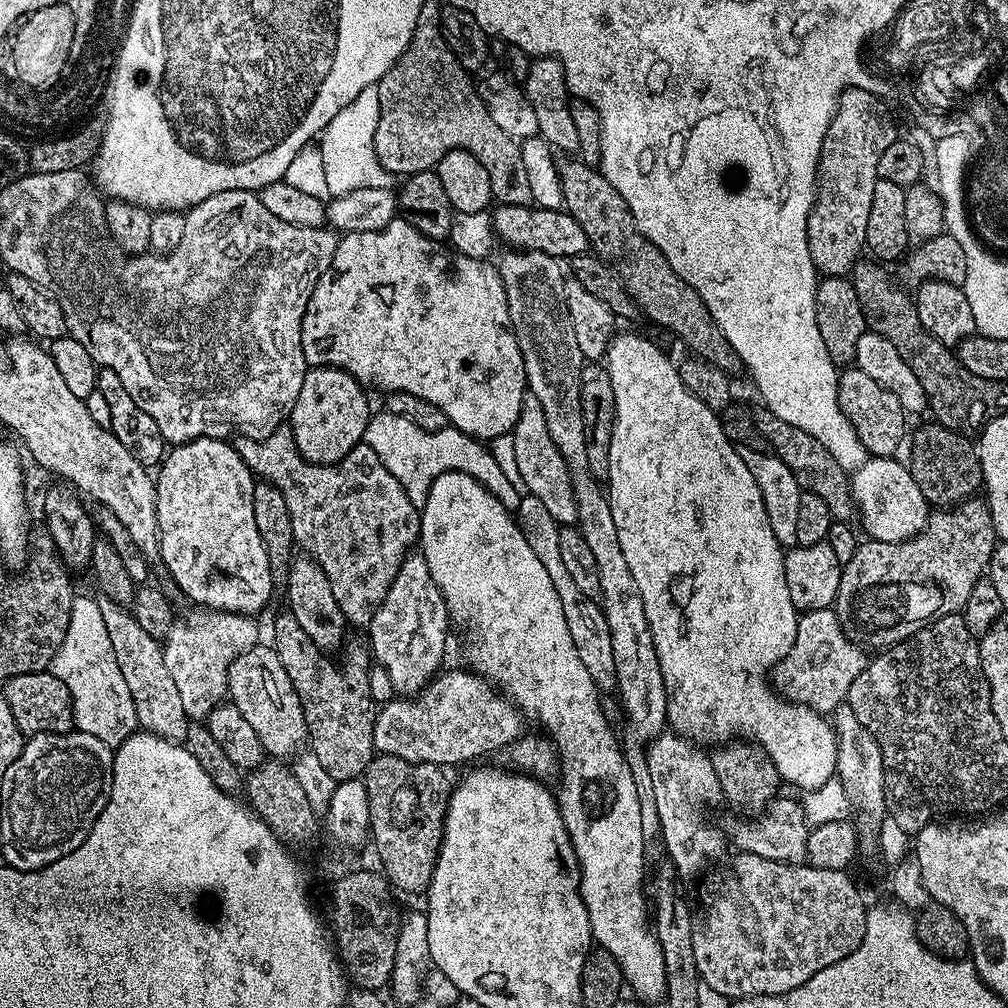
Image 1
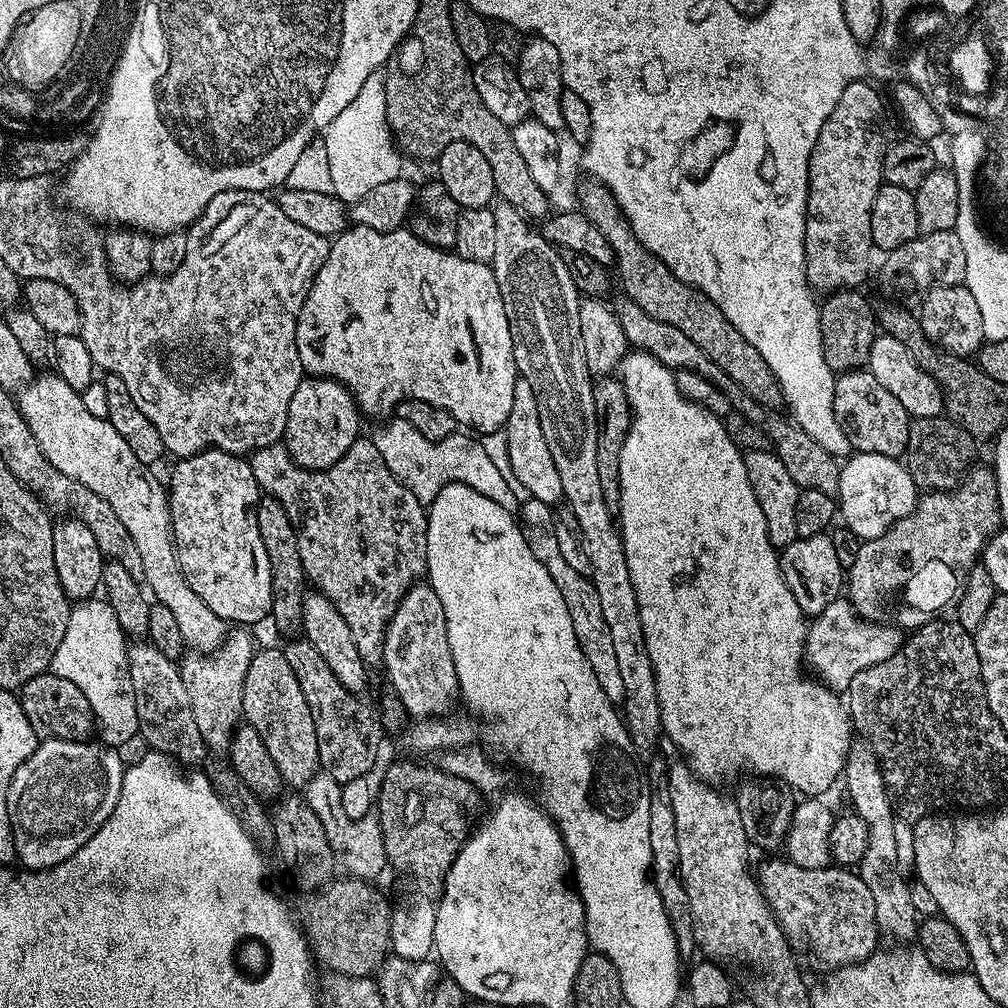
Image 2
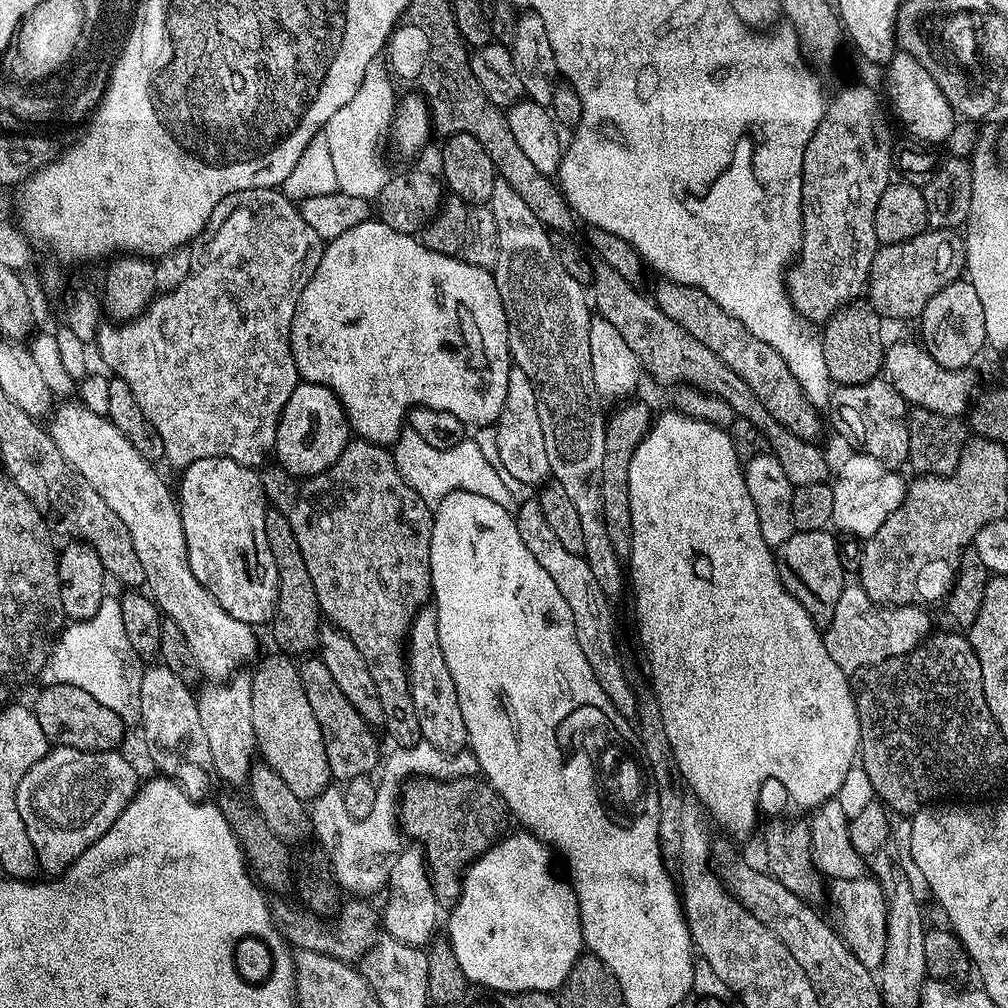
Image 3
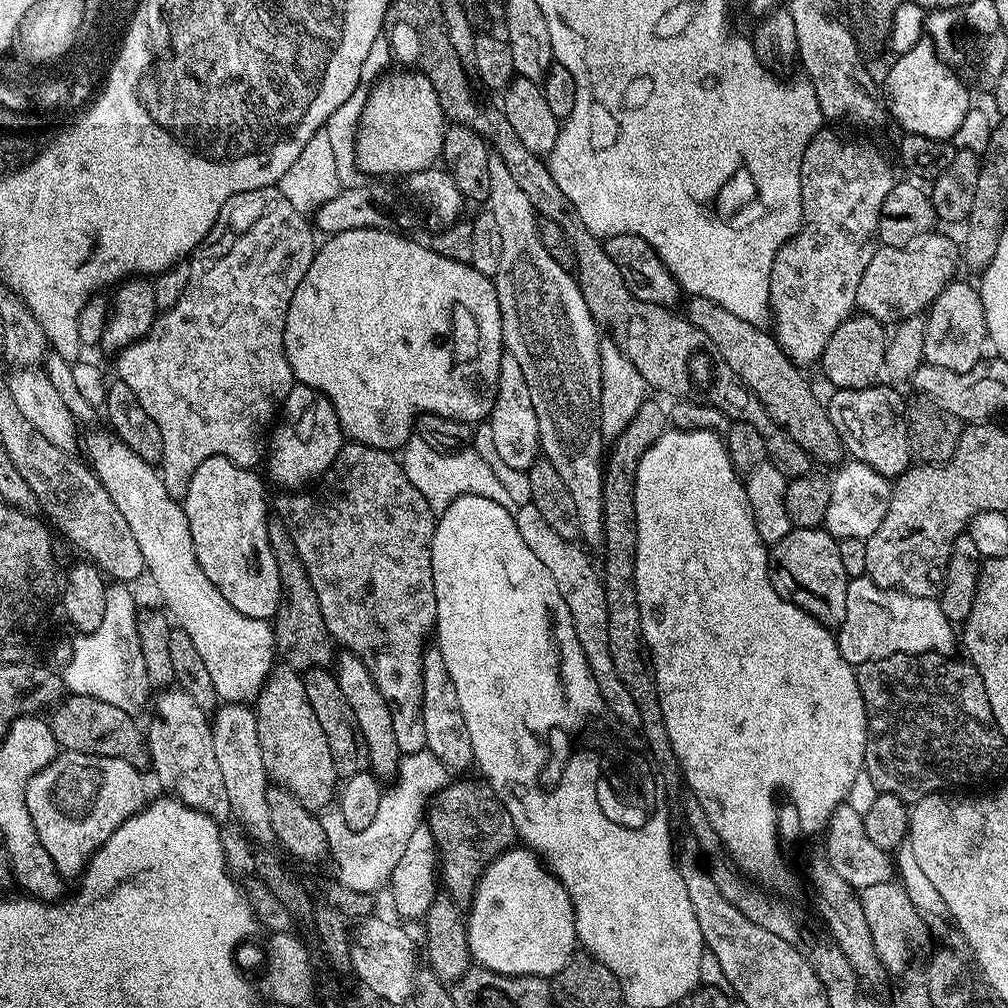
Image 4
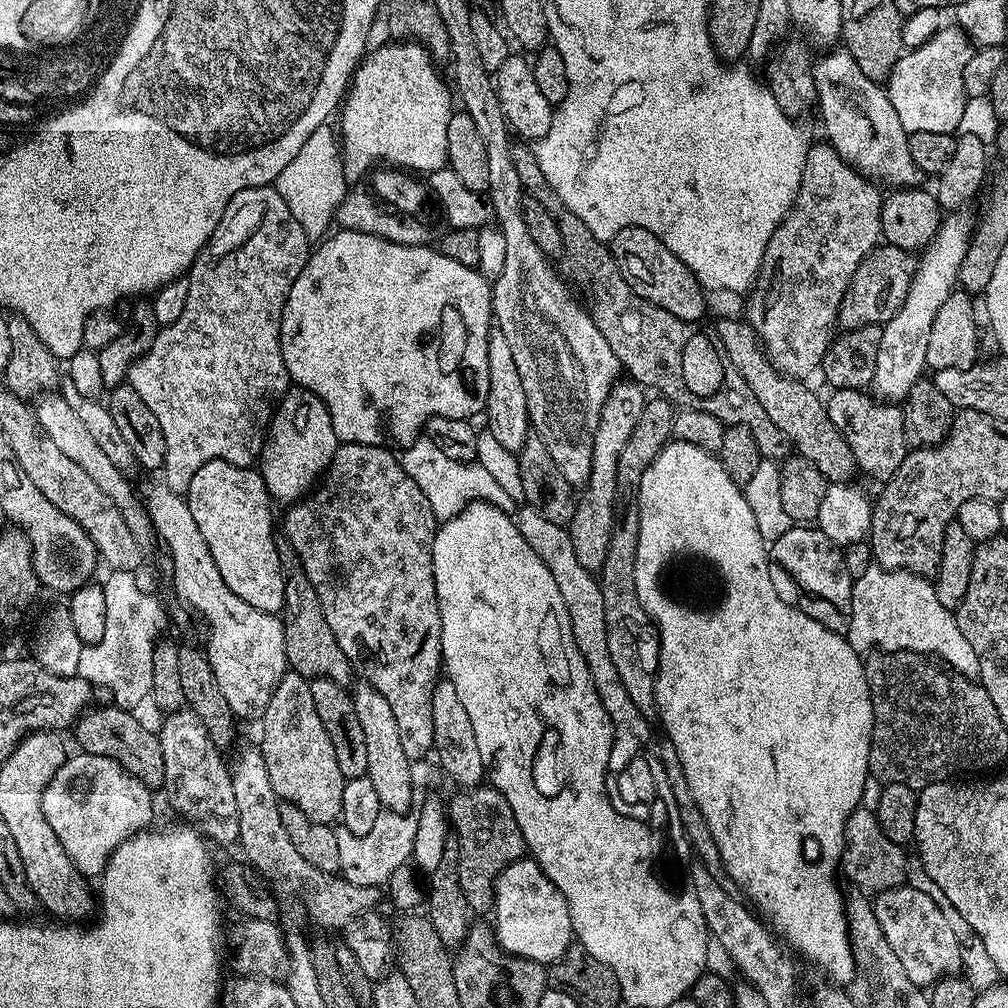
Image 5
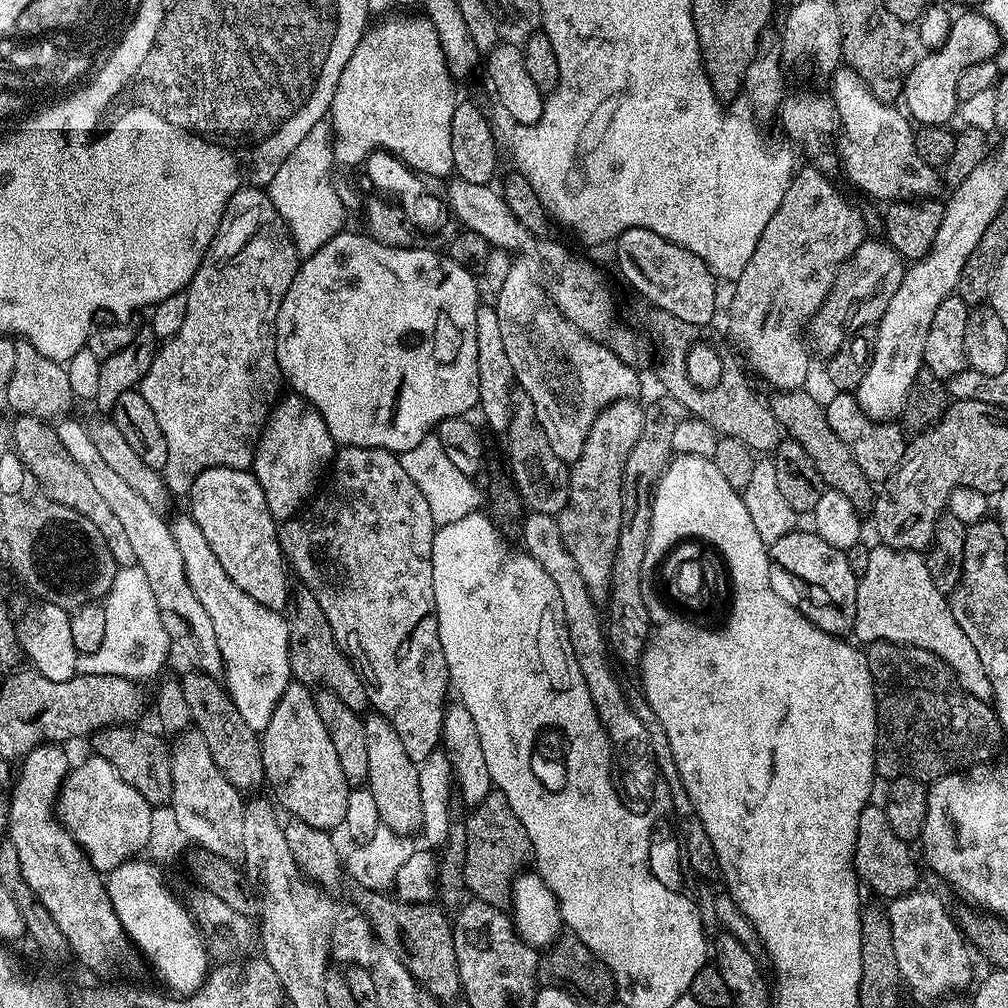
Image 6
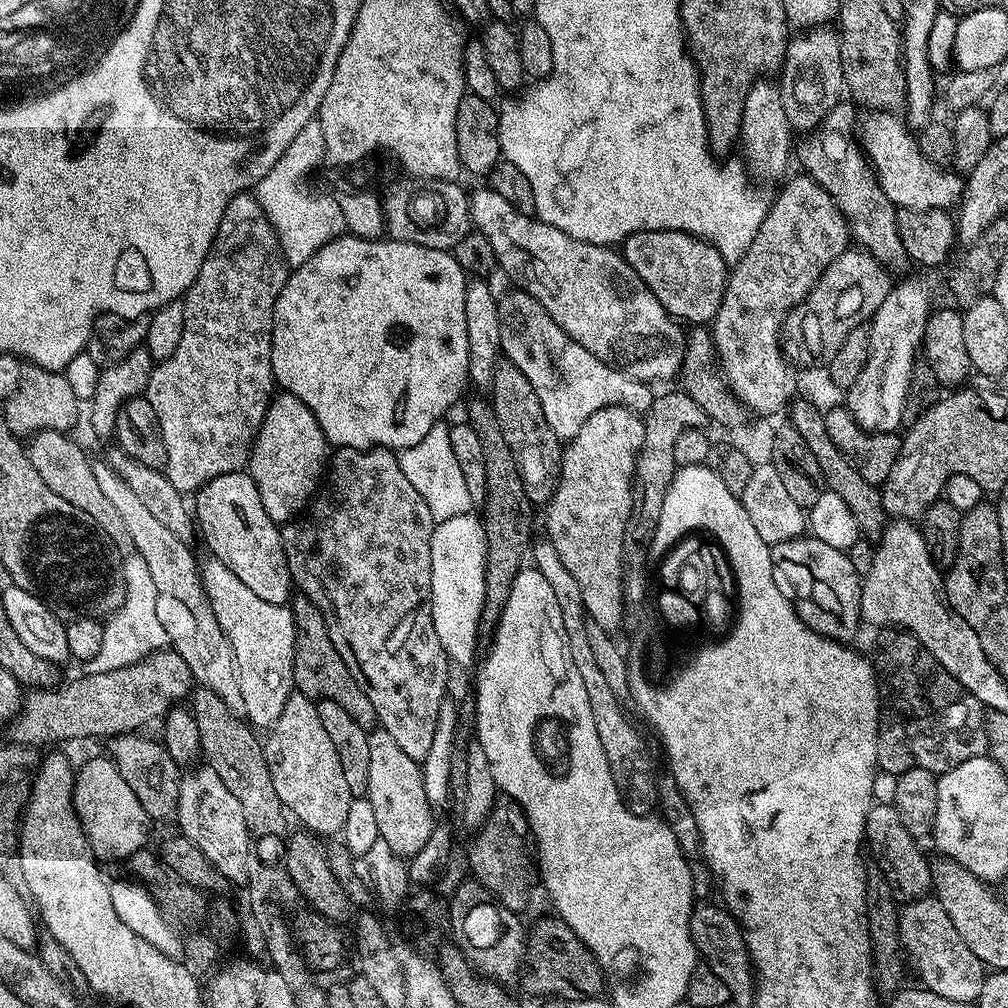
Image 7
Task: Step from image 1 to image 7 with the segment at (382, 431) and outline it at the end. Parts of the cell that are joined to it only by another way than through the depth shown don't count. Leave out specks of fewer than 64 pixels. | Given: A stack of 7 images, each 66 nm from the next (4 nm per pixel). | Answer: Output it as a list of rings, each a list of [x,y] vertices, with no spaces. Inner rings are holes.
[[[441,422],[435,424],[422,438],[422,442],[414,442],[414,446],[399,449],[398,455],[402,474],[422,494],[422,502],[430,506],[433,521],[439,522],[455,516],[466,516],[473,511],[474,502],[470,498],[470,490],[466,490],[466,478],[462,478],[462,469],[458,467],[458,458],[454,458],[454,446],[450,444],[449,425]]]

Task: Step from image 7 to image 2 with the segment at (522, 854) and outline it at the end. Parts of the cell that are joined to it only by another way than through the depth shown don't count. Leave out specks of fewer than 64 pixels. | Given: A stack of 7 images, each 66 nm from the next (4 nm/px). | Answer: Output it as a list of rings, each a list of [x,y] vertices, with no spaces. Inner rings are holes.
[[[404,760],[401,764],[392,764],[384,772],[378,784],[378,795],[374,800],[374,808],[382,826],[382,842],[386,842],[386,858],[389,865],[397,868],[404,876],[412,876],[421,897],[433,902],[439,901],[444,892],[444,879],[460,852],[460,845],[466,839],[464,827],[468,824],[468,812],[472,812],[480,804],[481,793],[475,784],[462,778],[454,778],[446,774],[438,766],[432,768],[428,764],[411,764]]]

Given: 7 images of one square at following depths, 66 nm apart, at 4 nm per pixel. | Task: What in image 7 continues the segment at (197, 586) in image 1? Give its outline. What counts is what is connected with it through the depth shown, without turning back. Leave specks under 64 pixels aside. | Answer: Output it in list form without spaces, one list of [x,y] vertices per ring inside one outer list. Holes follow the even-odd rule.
[[[244,470],[222,474],[203,484],[194,500],[195,527],[200,536],[204,535],[204,544],[212,551],[209,553],[223,562],[242,581],[242,586],[250,586],[258,598],[287,605],[294,585],[282,550],[280,528],[266,514],[254,478]]]

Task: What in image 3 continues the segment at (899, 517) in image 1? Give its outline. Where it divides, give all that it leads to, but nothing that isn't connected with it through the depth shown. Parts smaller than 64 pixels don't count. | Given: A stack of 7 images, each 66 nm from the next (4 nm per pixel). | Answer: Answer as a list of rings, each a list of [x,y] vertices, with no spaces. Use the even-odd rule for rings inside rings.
[[[852,454],[845,462],[832,484],[834,494],[834,514],[832,524],[840,527],[841,533],[850,536],[867,538],[876,533],[878,526],[902,506],[906,491],[906,480],[900,477],[899,471],[887,468],[882,462],[878,462],[869,456]]]

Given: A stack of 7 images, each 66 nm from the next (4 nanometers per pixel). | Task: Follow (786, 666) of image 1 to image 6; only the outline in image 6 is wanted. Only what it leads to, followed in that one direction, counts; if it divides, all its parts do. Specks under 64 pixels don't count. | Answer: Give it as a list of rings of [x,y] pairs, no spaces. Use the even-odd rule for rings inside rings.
[[[883,542],[877,545],[870,547],[866,574],[856,582],[855,639],[865,640],[868,646],[889,640],[892,644],[911,644],[914,648],[930,650],[930,654],[951,666],[960,677],[960,685],[974,694],[974,698],[991,701],[992,687],[986,666],[982,666],[978,650],[974,650],[970,638],[966,638],[962,626],[958,626],[949,597],[934,586],[925,557],[907,548],[889,548]]]

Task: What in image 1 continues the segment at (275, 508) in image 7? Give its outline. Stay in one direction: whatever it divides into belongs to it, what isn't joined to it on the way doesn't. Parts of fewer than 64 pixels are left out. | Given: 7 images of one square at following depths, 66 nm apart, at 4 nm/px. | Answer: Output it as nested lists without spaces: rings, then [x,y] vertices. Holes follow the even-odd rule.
[[[309,367],[308,373],[302,378],[302,390],[298,394],[298,402],[294,402],[294,410],[290,417],[292,437],[302,454],[312,464],[337,464],[356,444],[361,443],[368,425],[370,409],[368,396],[363,384],[358,383],[348,372],[340,368]]]

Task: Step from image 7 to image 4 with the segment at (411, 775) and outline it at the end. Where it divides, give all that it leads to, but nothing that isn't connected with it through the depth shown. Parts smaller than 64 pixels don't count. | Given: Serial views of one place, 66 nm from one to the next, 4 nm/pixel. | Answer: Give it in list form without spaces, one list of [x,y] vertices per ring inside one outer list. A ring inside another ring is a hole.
[[[347,650],[341,651],[335,657],[334,671],[342,695],[345,696],[346,702],[350,702],[354,718],[358,718],[358,730],[362,730],[362,738],[366,738],[368,766],[372,775],[384,782],[391,781],[398,770],[402,754],[398,750],[397,740],[394,739],[394,718],[390,718],[390,706],[386,698],[382,698],[378,682],[374,682],[370,670],[366,670],[366,662],[362,662],[362,658]]]

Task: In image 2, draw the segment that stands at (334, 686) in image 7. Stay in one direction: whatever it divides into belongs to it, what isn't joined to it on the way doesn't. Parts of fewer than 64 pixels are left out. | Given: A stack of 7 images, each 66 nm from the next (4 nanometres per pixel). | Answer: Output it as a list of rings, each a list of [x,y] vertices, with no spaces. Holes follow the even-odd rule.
[[[261,495],[259,502],[256,504],[256,517],[258,518],[258,534],[262,534],[262,546],[266,546],[266,558],[270,558],[270,582],[272,583],[271,623],[276,623],[276,628],[280,632],[292,632],[288,634],[299,633],[303,625],[302,602],[306,595],[306,577],[302,566],[302,558],[298,558],[296,531],[286,514],[286,510],[282,510],[282,502],[278,502],[278,498],[273,496]]]

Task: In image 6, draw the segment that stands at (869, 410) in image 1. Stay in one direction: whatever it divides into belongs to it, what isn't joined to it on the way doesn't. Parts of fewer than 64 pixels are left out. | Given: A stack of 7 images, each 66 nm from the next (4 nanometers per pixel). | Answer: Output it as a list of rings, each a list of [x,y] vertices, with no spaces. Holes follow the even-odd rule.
[[[837,391],[835,395],[832,401],[827,401],[824,410],[826,422],[830,422],[830,430],[834,430],[834,434],[838,434],[842,442],[846,442],[846,446],[850,446],[858,466],[862,466],[862,474],[866,474],[866,478],[871,480],[873,485],[880,486],[891,481],[904,457],[905,429],[896,422],[870,418],[864,413],[862,406],[858,406],[853,393]]]

